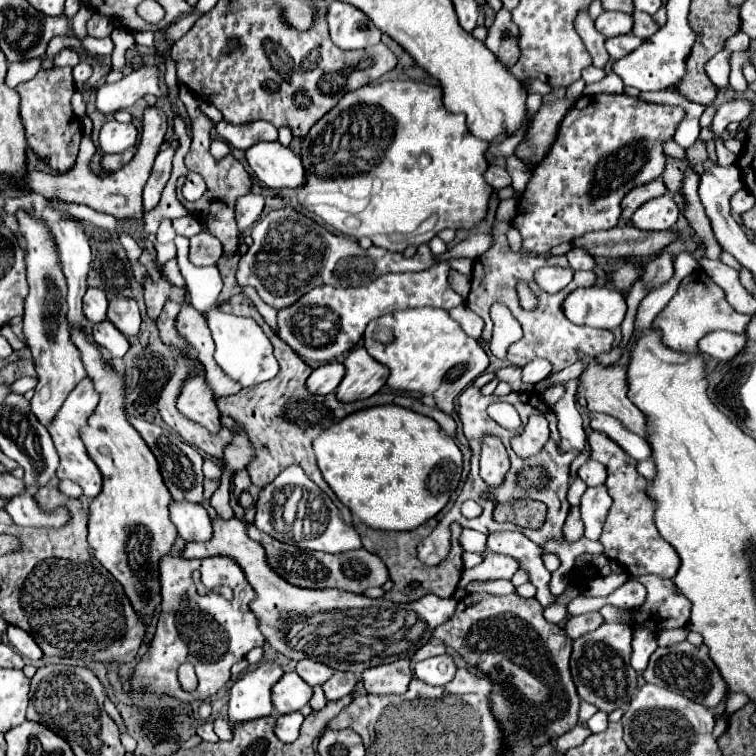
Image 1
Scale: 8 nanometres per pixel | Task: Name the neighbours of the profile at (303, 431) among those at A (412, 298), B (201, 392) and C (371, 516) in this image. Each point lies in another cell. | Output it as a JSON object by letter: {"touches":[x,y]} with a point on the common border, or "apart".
{"A":{"touches":[293,350]},"B":{"touches":[215,407]},"C":{"touches":[314,451]}}

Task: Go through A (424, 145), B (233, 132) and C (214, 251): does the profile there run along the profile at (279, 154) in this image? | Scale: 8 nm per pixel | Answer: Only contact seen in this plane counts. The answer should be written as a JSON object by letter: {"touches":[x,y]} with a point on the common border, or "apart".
{"A":{"touches":[304,172]},"B":{"touches":[261,141]},"C":"apart"}

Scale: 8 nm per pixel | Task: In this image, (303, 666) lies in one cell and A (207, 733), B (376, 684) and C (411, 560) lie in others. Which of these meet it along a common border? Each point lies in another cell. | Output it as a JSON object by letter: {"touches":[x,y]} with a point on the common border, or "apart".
{"A":"apart","B":"apart","C":"apart"}

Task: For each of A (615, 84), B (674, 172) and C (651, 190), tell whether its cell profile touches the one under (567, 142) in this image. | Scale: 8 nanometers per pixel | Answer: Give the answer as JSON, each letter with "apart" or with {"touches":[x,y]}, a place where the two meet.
{"A":{"touches":[603,93]},"B":{"touches":[664,166]},"C":{"touches":[630,190]}}

